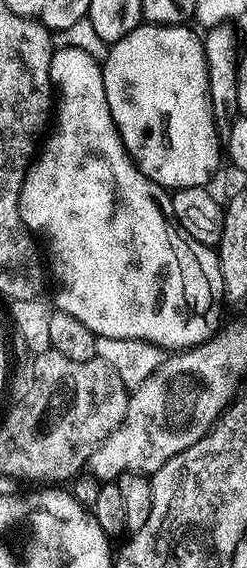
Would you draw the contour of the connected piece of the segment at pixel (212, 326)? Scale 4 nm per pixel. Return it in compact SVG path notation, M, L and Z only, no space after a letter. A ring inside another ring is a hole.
M78 47L57 48L50 59L50 75L58 94L54 128L47 134L38 156L28 166L18 199L18 211L27 229L48 240L46 257L50 262L50 273L60 284L55 308L65 309L74 315L74 319L86 323L97 337L142 339L161 345L165 351L183 351L204 344L222 329L220 316L224 313L226 294L219 256L209 246L192 240L181 230L178 219L172 216L169 190L142 175L132 162L112 122L110 103L106 103L101 62ZM176 249L188 249L190 276L202 276L204 265L208 265L204 277L188 281L188 273Z

